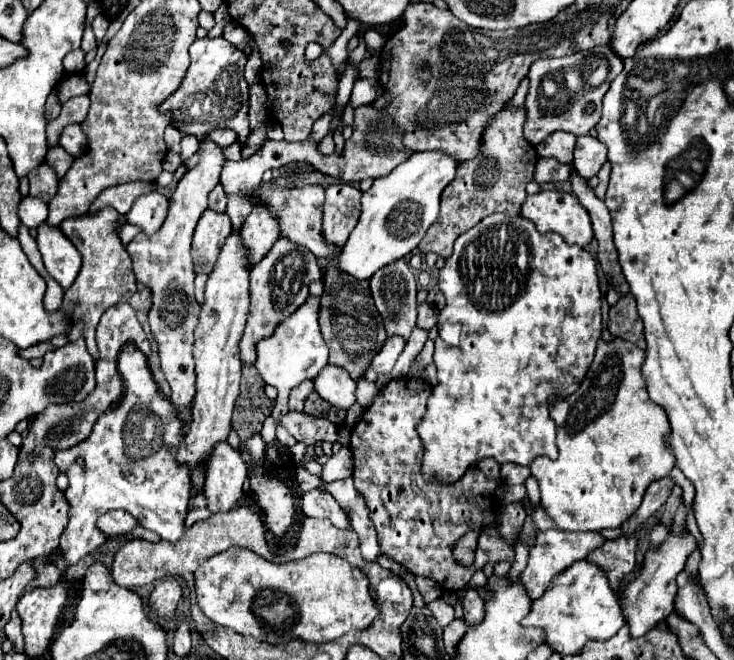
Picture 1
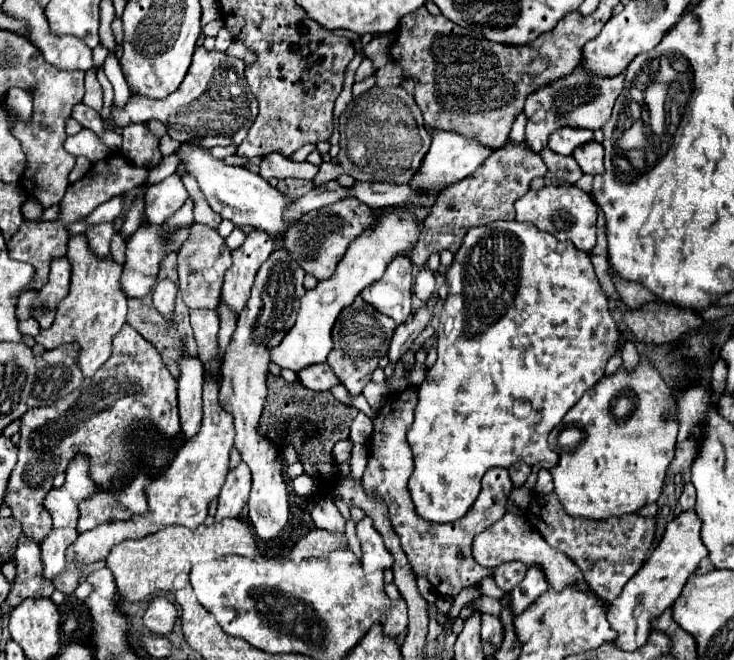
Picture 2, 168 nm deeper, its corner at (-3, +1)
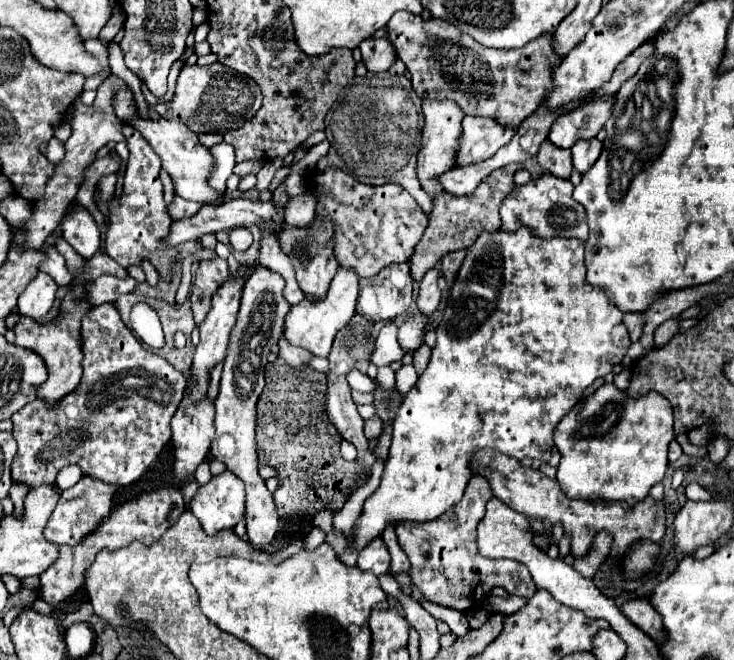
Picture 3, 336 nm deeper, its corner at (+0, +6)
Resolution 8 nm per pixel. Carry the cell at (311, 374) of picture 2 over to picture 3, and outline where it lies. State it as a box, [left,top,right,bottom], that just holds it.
[279,336,313,368]

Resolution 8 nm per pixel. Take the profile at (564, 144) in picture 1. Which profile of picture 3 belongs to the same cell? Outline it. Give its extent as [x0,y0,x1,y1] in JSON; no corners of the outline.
[549,98,615,148]

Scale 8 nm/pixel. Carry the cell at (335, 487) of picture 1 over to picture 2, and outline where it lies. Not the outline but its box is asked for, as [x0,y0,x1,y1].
[356,517,394,571]

